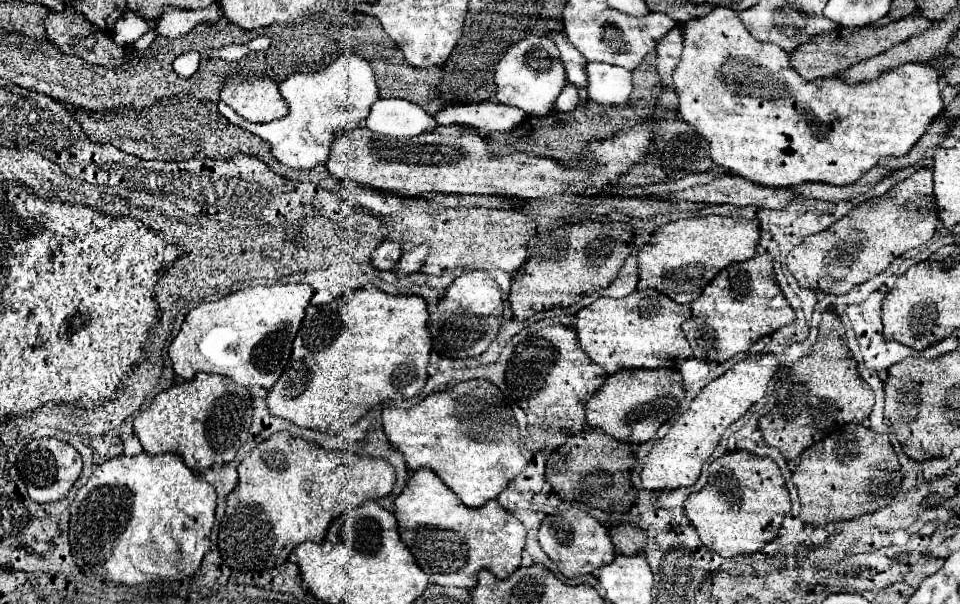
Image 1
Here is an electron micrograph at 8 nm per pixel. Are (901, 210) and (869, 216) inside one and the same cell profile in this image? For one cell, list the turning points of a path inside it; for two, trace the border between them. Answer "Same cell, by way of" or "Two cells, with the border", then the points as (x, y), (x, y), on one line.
Same cell, by way of (885, 221)

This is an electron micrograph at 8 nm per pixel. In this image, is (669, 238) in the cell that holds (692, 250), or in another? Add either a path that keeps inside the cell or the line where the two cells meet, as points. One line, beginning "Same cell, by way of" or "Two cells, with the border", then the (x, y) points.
Same cell, by way of (678, 248)

